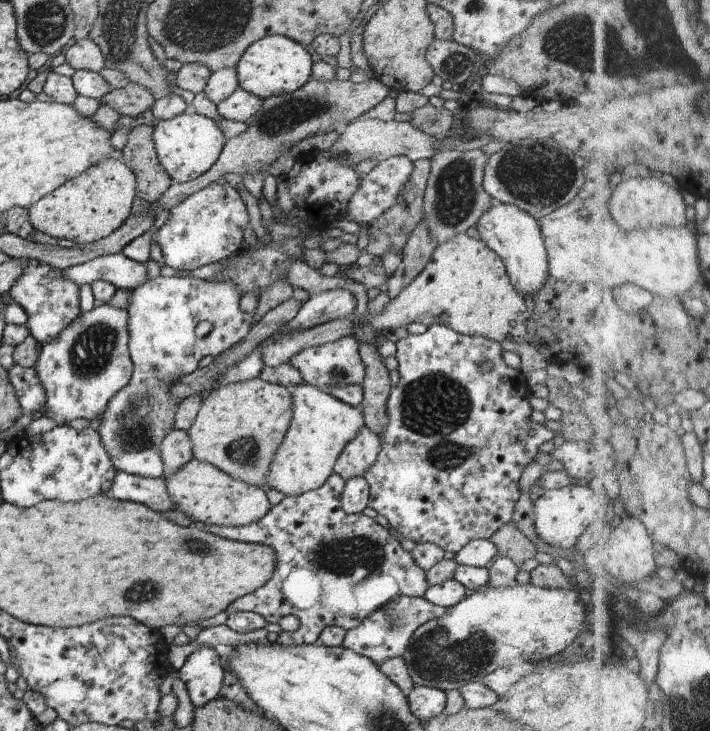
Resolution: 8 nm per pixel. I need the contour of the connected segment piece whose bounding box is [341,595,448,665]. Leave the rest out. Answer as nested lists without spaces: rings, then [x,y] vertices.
[[[406,595],[395,596],[386,604],[381,605],[381,607],[374,610],[370,616],[364,617],[360,624],[347,630],[341,644],[344,648],[350,648],[356,654],[366,656],[377,665],[384,664],[386,660],[391,658],[404,656],[414,632],[426,622],[438,620],[448,612],[448,609],[436,606],[432,602],[428,602],[424,597]]]

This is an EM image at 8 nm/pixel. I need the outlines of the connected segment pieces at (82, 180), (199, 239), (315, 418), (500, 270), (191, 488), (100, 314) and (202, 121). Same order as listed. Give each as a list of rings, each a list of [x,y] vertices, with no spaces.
[[[108,158],[32,204],[28,208],[30,224],[52,238],[66,238],[77,244],[93,243],[111,235],[131,215],[136,183],[136,175],[123,160]]]
[[[227,182],[222,185],[210,183],[168,211],[168,220],[153,228],[152,242],[156,240],[160,246],[165,264],[176,270],[191,271],[204,264],[224,261],[238,252],[248,221],[248,210],[240,193]]]
[[[308,383],[290,387],[292,420],[286,436],[272,458],[268,470],[268,489],[274,488],[285,496],[298,496],[320,488],[332,473],[346,444],[364,428],[364,412],[350,406]]]
[[[460,232],[434,249],[424,270],[390,301],[382,314],[369,315],[360,324],[372,326],[377,332],[406,327],[412,322],[445,324],[461,335],[486,337],[499,343],[506,338],[530,343],[530,316],[528,300],[512,286],[503,260],[482,240]]]
[[[196,458],[188,460],[176,472],[164,476],[166,492],[176,506],[192,523],[206,526],[239,527],[260,520],[271,508],[263,488],[244,484],[224,474],[217,466]]]
[[[108,303],[97,304],[92,310],[80,312],[78,316],[54,340],[41,346],[34,372],[44,386],[44,406],[36,414],[51,418],[57,426],[70,425],[72,420],[86,418],[92,420],[105,411],[110,399],[128,384],[133,372],[130,356],[129,336],[130,316],[127,310],[114,308]]]
[[[179,114],[171,119],[160,120],[154,127],[153,142],[160,164],[174,182],[197,179],[216,164],[225,139],[218,124],[200,114]]]

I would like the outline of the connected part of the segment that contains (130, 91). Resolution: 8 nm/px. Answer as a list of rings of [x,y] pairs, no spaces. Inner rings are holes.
[[[128,83],[120,89],[110,90],[101,98],[101,104],[116,108],[120,115],[136,116],[146,112],[156,102],[152,92],[138,83]]]

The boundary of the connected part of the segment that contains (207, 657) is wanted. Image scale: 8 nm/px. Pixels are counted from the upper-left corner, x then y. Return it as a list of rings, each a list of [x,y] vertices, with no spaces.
[[[198,648],[180,668],[180,678],[186,688],[195,708],[208,704],[218,697],[224,680],[223,666],[220,665],[220,655],[215,648]]]

